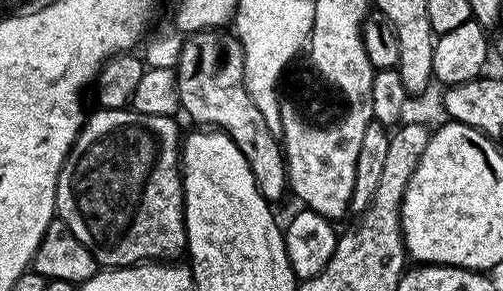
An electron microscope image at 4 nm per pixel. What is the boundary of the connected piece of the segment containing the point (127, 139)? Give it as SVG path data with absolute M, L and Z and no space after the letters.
M98 109L95 115L85 120L82 131L76 141L70 146L68 157L58 174L58 198L56 200L56 215L88 245L92 257L103 268L133 267L135 263L149 263L151 261L174 261L178 254L186 251L186 202L182 192L182 164L180 162L180 134L178 135L178 119L168 115L153 115L140 113L133 109Z

